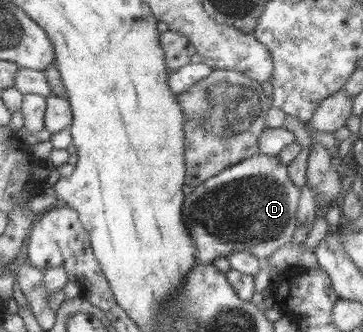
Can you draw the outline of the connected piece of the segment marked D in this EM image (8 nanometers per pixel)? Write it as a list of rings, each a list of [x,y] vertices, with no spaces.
[[[260,155],[260,157],[243,159],[242,162],[225,167],[220,173],[217,173],[211,178],[205,179],[202,183],[195,185],[194,191],[185,195],[185,198],[183,199],[182,219],[184,219],[184,225],[188,227],[190,237],[192,237],[192,241],[194,241],[194,249],[196,249],[194,257],[196,257],[196,262],[198,264],[211,264],[216,258],[228,257],[228,255],[232,255],[232,253],[236,252],[247,252],[258,259],[268,258],[276,249],[291,242],[292,234],[295,232],[296,208],[299,200],[299,193],[299,188],[296,187],[288,177],[287,165],[284,165],[278,156],[261,157]]]

